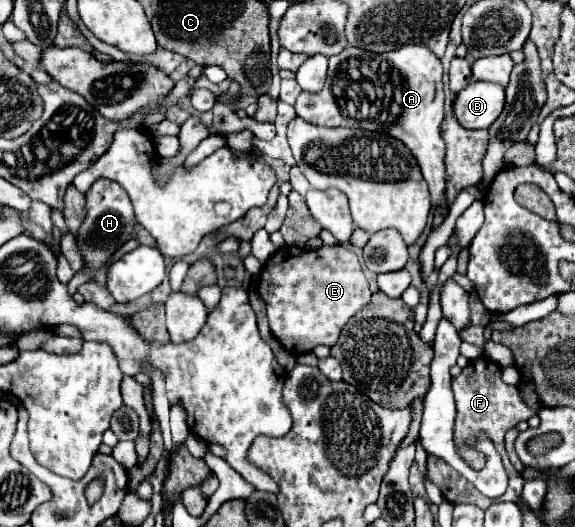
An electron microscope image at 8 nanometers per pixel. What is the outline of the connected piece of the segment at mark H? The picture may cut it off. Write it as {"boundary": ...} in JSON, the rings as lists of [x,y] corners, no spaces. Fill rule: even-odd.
{"boundary":[[[96,180],[94,186],[86,192],[86,218],[76,234],[76,246],[84,260],[84,270],[80,274],[74,274],[74,278],[68,282],[68,292],[74,294],[80,284],[88,282],[102,266],[108,264],[108,260],[114,256],[116,248],[122,246],[126,240],[132,238],[136,228],[136,218],[130,200],[126,198],[122,186],[118,186],[112,180]]]}

